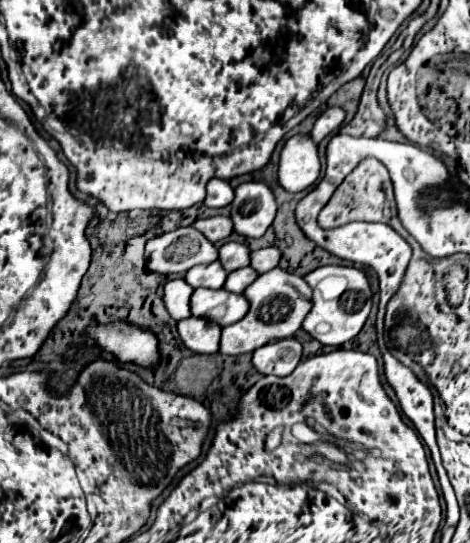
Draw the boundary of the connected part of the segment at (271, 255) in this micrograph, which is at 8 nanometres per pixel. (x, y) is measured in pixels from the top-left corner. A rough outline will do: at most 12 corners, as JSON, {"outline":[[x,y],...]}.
{"outline":[[278,247],[250,253],[250,265],[258,273],[274,269],[280,261]]}

